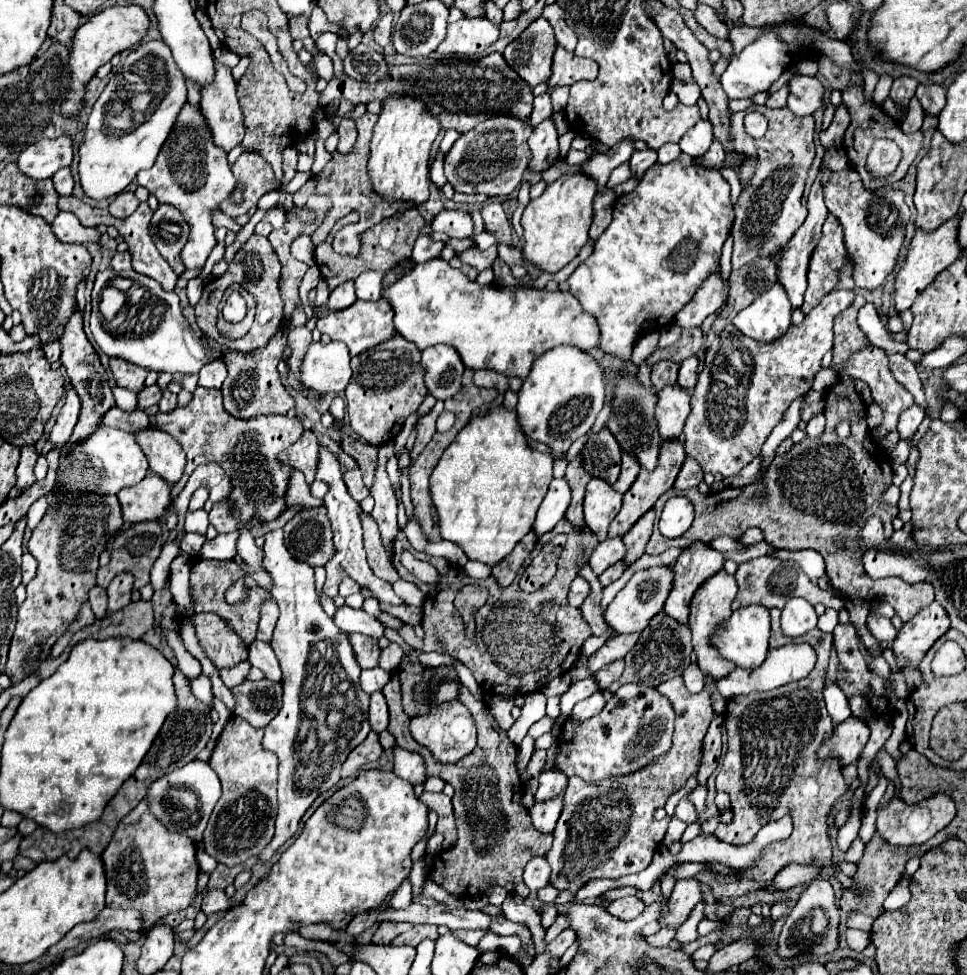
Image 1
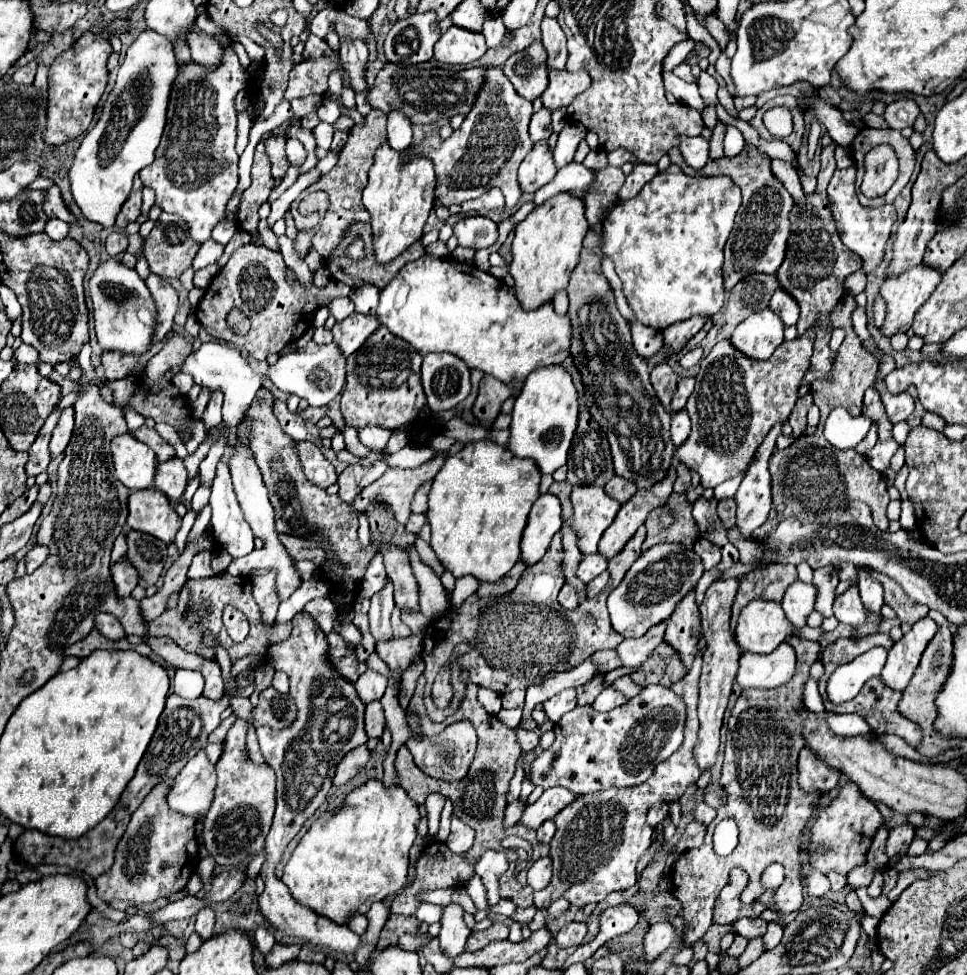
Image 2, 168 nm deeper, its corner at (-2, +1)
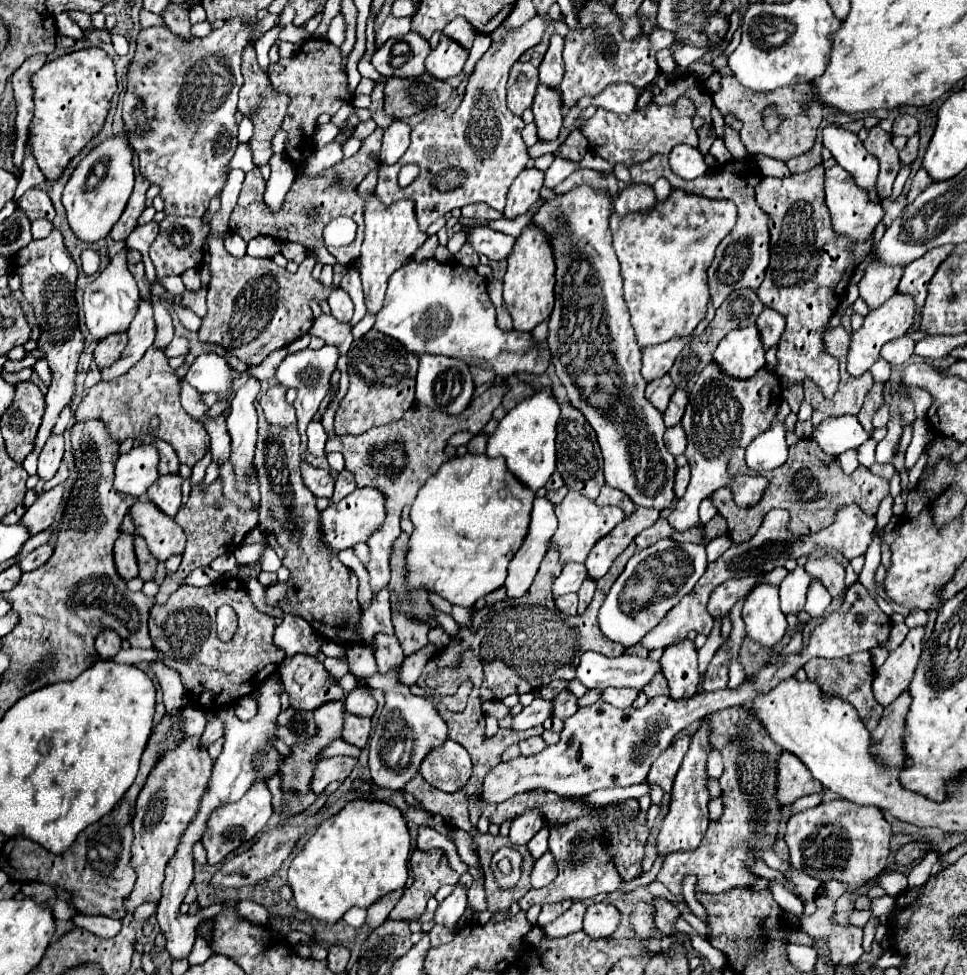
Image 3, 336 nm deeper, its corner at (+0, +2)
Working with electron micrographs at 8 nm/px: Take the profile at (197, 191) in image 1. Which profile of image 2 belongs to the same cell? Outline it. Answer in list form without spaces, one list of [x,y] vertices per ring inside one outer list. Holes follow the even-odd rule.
[[[231,45],[225,47],[223,63],[219,63],[215,71],[203,71],[203,67],[193,61],[179,63],[163,139],[155,151],[155,161],[139,173],[143,185],[155,189],[157,205],[163,211],[181,215],[197,243],[211,237],[213,227],[225,217],[225,205],[237,187],[235,97],[245,89],[247,81],[249,73],[241,67]]]

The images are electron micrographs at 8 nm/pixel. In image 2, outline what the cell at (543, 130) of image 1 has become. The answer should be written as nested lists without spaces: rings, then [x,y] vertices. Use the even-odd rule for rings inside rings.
[[[547,141],[533,145],[531,155],[527,155],[519,167],[519,187],[523,193],[535,193],[547,185],[557,173],[553,163],[553,153],[547,147]]]

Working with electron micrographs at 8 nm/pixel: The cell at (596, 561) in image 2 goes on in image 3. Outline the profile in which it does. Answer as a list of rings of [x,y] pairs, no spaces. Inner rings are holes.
[[[577,562],[565,564],[561,576],[553,584],[553,596],[577,592],[585,580],[587,580],[587,570],[583,564],[577,564]]]

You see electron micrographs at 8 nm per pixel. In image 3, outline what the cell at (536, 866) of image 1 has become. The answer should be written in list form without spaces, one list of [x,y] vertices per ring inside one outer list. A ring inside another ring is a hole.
[[[545,852],[541,858],[535,860],[533,872],[531,872],[531,886],[533,888],[543,888],[549,882],[553,882],[557,876],[557,866],[553,862],[553,854]]]

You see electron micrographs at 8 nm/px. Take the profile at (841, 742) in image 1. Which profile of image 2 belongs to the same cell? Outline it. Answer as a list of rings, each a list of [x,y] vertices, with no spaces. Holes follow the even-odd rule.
[[[807,747],[799,753],[799,789],[813,793],[829,793],[839,783],[839,771],[827,767],[821,759],[817,759]]]

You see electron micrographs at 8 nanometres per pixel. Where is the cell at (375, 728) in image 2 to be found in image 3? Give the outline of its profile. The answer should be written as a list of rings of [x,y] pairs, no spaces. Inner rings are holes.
[[[349,714],[349,718],[345,720],[343,740],[363,748],[367,744],[367,740],[369,740],[369,734],[371,734],[371,718]]]

